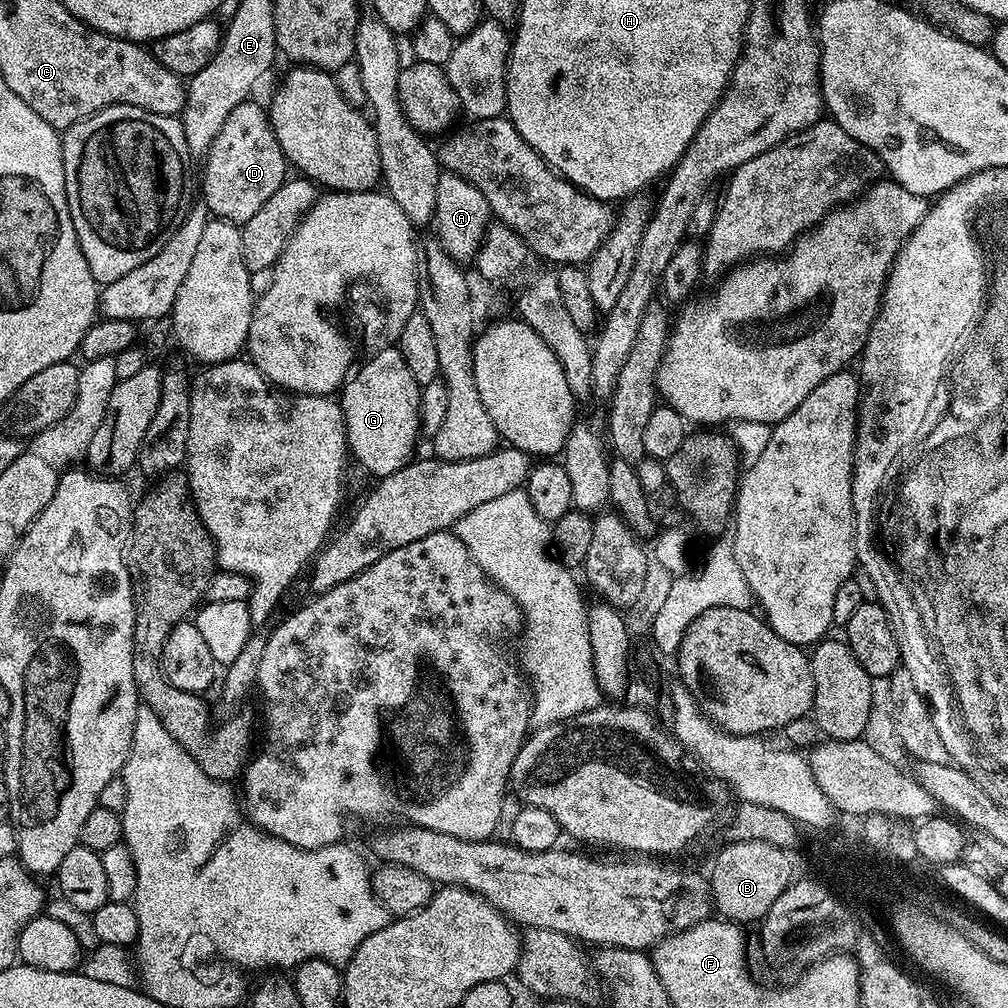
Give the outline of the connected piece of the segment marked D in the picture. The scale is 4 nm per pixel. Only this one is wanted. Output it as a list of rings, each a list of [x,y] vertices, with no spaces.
[[[252,98],[244,100],[236,107],[234,114],[226,118],[226,126],[222,126],[222,130],[218,132],[218,138],[214,138],[208,155],[203,161],[203,164],[205,163],[203,203],[207,204],[208,211],[213,217],[228,220],[237,226],[243,226],[250,218],[254,218],[254,214],[258,214],[258,210],[262,210],[266,198],[270,198],[274,190],[284,185],[290,171],[290,165],[284,158],[284,151],[274,134],[265,105],[263,108],[254,101],[255,99]]]

